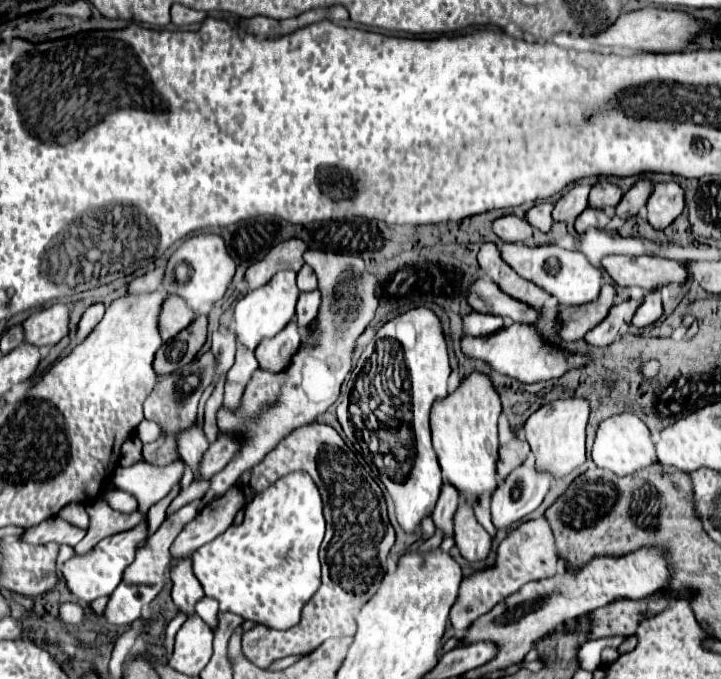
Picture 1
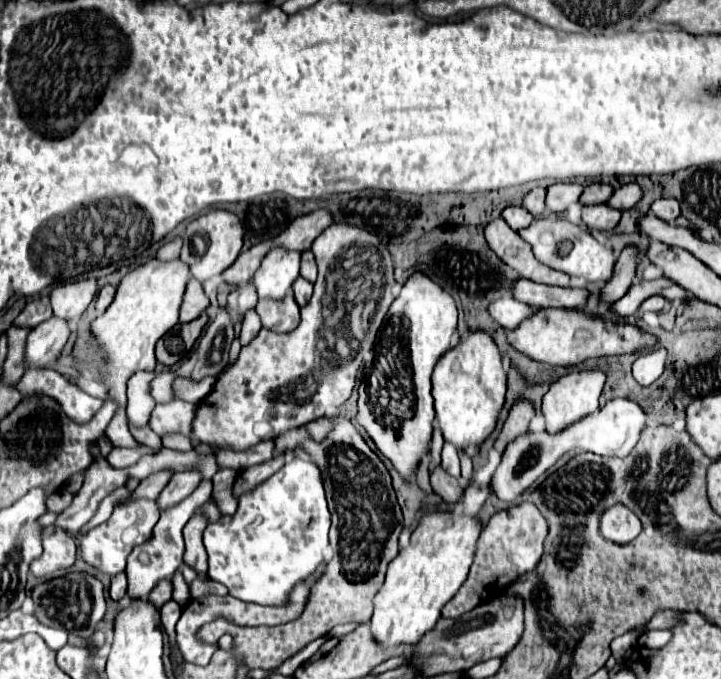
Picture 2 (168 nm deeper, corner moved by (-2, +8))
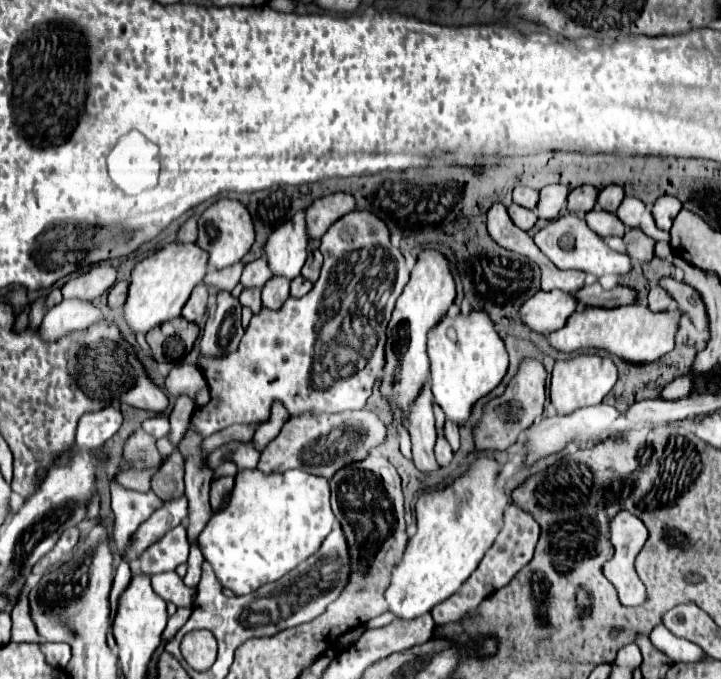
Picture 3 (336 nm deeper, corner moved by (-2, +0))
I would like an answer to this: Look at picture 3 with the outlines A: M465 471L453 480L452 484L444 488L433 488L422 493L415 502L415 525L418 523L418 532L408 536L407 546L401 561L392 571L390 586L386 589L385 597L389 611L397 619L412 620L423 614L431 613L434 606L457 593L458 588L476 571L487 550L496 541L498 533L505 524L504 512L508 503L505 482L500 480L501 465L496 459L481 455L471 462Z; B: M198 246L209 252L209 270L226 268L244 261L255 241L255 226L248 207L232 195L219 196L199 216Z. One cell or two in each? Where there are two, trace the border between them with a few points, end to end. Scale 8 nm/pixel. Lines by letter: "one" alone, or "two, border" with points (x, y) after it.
A: one
B: one

